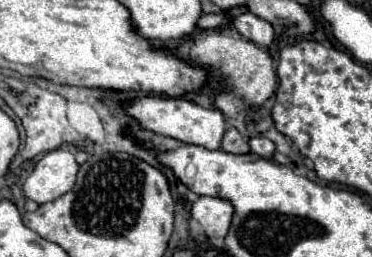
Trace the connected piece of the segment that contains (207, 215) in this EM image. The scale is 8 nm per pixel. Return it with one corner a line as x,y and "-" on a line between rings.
199,197
191,207
191,217
203,225
209,239
225,239
233,219
233,205
221,197

